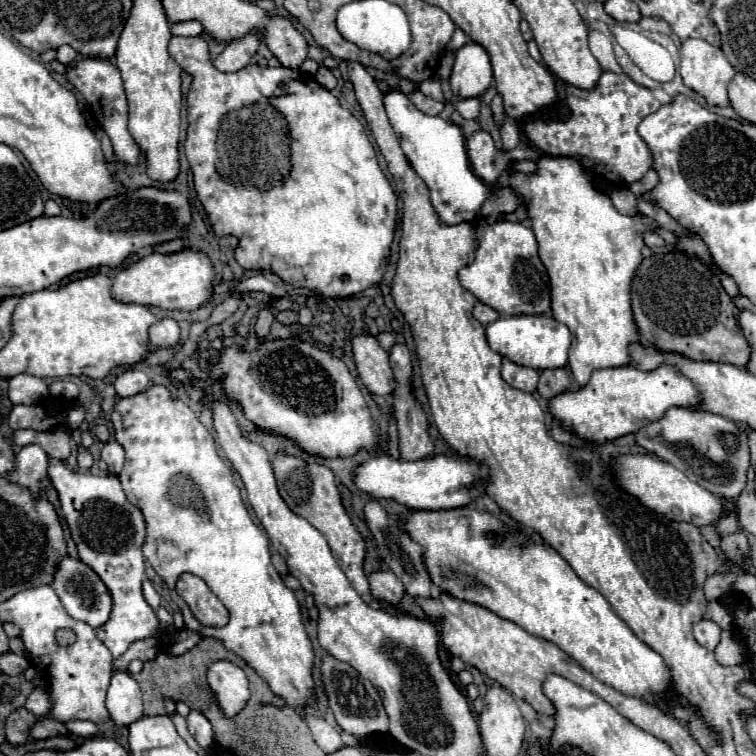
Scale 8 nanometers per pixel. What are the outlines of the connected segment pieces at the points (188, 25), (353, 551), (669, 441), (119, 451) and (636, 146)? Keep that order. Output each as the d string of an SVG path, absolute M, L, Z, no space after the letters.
M186 21L186 23L174 23L171 26L174 37L198 37L202 35L202 25L198 21Z
M278 453L272 461L274 467L274 475L278 481L278 491L280 497L284 499L284 503L302 519L306 519L312 527L316 527L328 541L334 557L346 565L346 577L352 583L352 587L358 591L358 595L370 603L372 595L370 595L370 585L368 579L364 575L364 559L366 559L366 541L360 535L360 531L352 525L350 517L346 515L342 503L340 503L340 493L334 485L334 473L320 465L320 463L310 463L304 461L302 457L286 457L282 453Z
M672 407L660 421L642 427L636 433L636 441L646 451L656 453L660 459L680 469L690 481L696 481L712 495L724 501L736 501L744 491L746 471L750 467L748 433L750 429L742 431L734 421L716 413Z
M110 439L104 449L102 449L102 459L108 463L110 473L120 473L122 465L124 465L124 449L120 443L116 443L114 439Z
M604 71L594 91L566 87L566 105L570 107L566 119L538 117L524 125L524 133L532 145L546 155L578 157L586 171L624 187L640 181L648 169L652 169L652 153L636 131L648 113L660 109L650 89L634 83L624 73L616 75Z

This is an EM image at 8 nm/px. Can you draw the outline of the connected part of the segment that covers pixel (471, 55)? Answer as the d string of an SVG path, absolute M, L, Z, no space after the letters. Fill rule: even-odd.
M468 43L456 51L456 63L450 75L452 93L460 99L480 97L492 83L490 57L478 43Z

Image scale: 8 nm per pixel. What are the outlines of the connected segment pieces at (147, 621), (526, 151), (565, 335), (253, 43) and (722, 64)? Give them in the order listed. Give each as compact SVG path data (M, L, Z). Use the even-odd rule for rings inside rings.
M48 457L48 475L56 487L64 517L70 525L72 539L78 545L80 559L92 567L112 597L110 619L96 629L96 637L108 647L112 657L120 657L134 641L152 637L158 627L158 617L142 597L144 579L144 517L132 507L120 487L118 477L68 471L66 465Z
M476 131L474 135L468 137L468 157L472 163L474 173L486 181L486 183L496 183L498 177L504 173L506 165L512 160L532 159L537 161L542 152L531 146L518 146L510 151L500 151L494 145L494 139L486 131Z
M518 315L518 317L500 317L498 321L486 325L488 345L508 357L516 365L524 365L536 371L544 369L558 369L566 367L568 363L568 349L572 337L566 325L560 325L552 315Z
M254 31L238 41L232 41L230 45L226 45L226 49L218 55L218 59L214 61L214 67L222 73L234 73L240 71L242 67L246 67L250 63L250 57L256 53L258 43L260 43L260 33Z
M688 39L680 45L680 75L684 79L684 85L694 89L698 95L702 95L708 103L714 105L728 105L728 81L734 77L734 67L728 63L720 47L708 45L704 39Z

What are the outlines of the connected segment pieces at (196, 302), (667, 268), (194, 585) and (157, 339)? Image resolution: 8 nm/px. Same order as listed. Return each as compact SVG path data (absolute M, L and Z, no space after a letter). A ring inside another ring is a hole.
M186 249L172 255L150 253L114 275L112 297L124 303L138 303L170 311L194 311L208 303L212 293L212 275L212 263L202 251Z
M676 251L644 259L632 279L632 311L642 339L660 351L680 353L694 361L716 361L736 367L746 367L750 361L750 345L746 343L738 325L740 309L732 303L720 279L698 259L686 257Z
M184 573L176 583L178 595L188 603L194 617L208 627L224 627L230 619L228 609L222 601L208 589L208 585L190 573Z
M164 317L162 321L158 321L156 325L150 327L150 339L152 339L152 347L154 349L174 345L180 339L178 321L172 319L172 317Z

